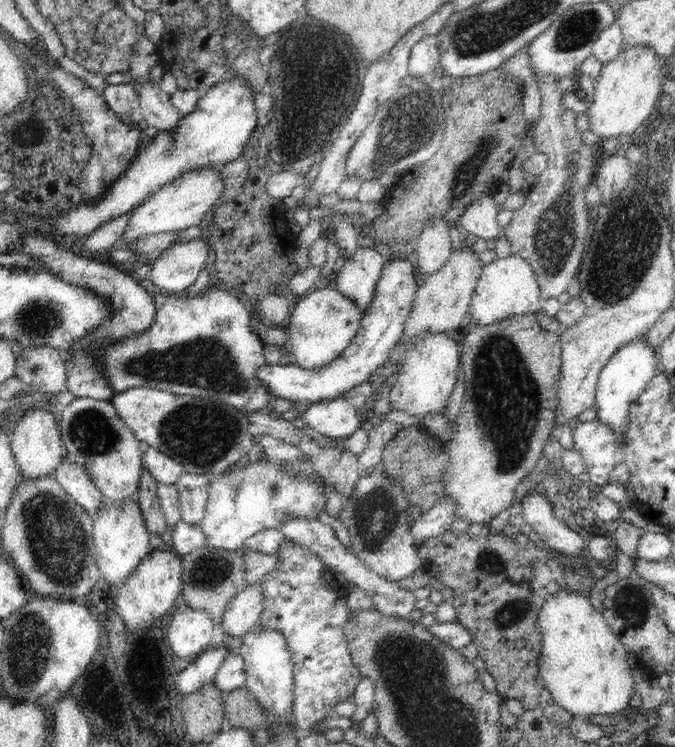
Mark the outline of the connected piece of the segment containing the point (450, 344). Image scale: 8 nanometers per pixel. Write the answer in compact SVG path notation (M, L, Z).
M422 332L412 343L405 353L396 383L389 392L389 401L392 409L403 410L420 420L421 424L428 414L446 412L446 404L456 386L460 348L452 337L442 332Z

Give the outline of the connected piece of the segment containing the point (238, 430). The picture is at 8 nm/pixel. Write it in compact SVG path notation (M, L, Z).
M136 387L116 393L110 401L138 440L180 461L186 473L223 474L254 446L255 432L246 414L215 399Z

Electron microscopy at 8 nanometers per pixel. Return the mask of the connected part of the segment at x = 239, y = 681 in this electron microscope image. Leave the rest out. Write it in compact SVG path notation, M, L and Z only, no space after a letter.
M239 650L228 651L224 662L222 662L218 672L215 674L212 684L216 689L220 689L222 694L246 687L245 662Z

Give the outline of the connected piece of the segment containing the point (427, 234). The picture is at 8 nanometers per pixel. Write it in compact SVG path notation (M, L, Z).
M435 217L422 228L415 242L415 253L418 258L418 266L415 268L420 279L438 272L448 262L453 251L450 228L451 225L444 217Z

